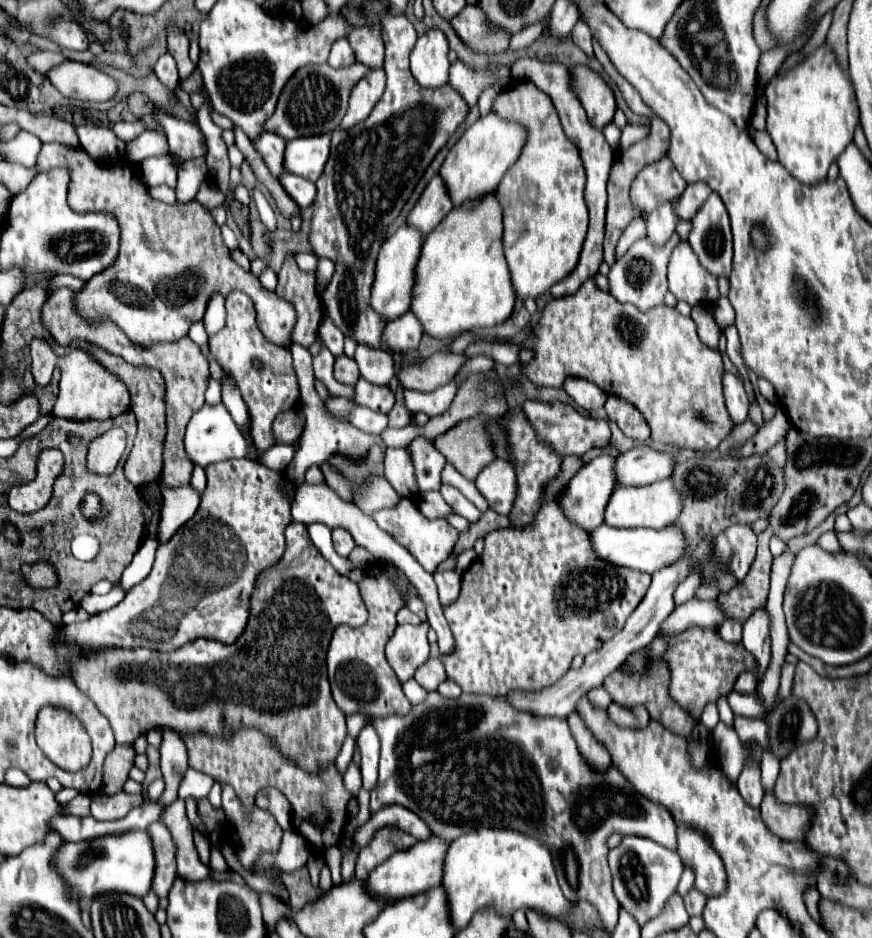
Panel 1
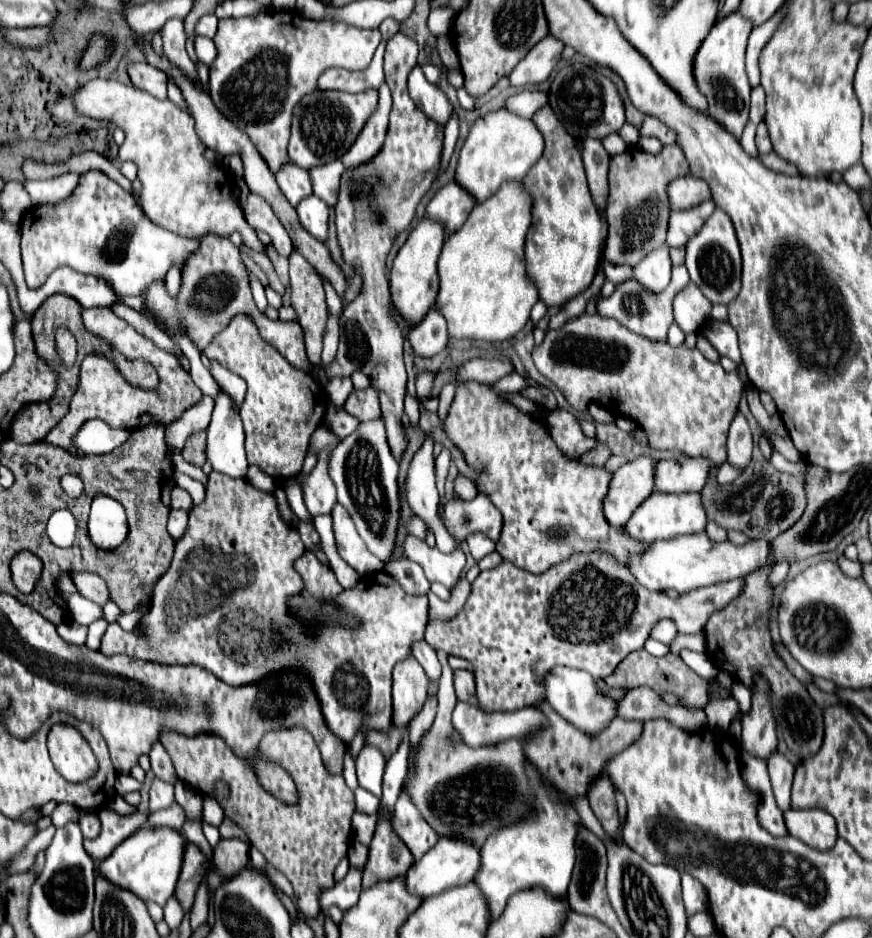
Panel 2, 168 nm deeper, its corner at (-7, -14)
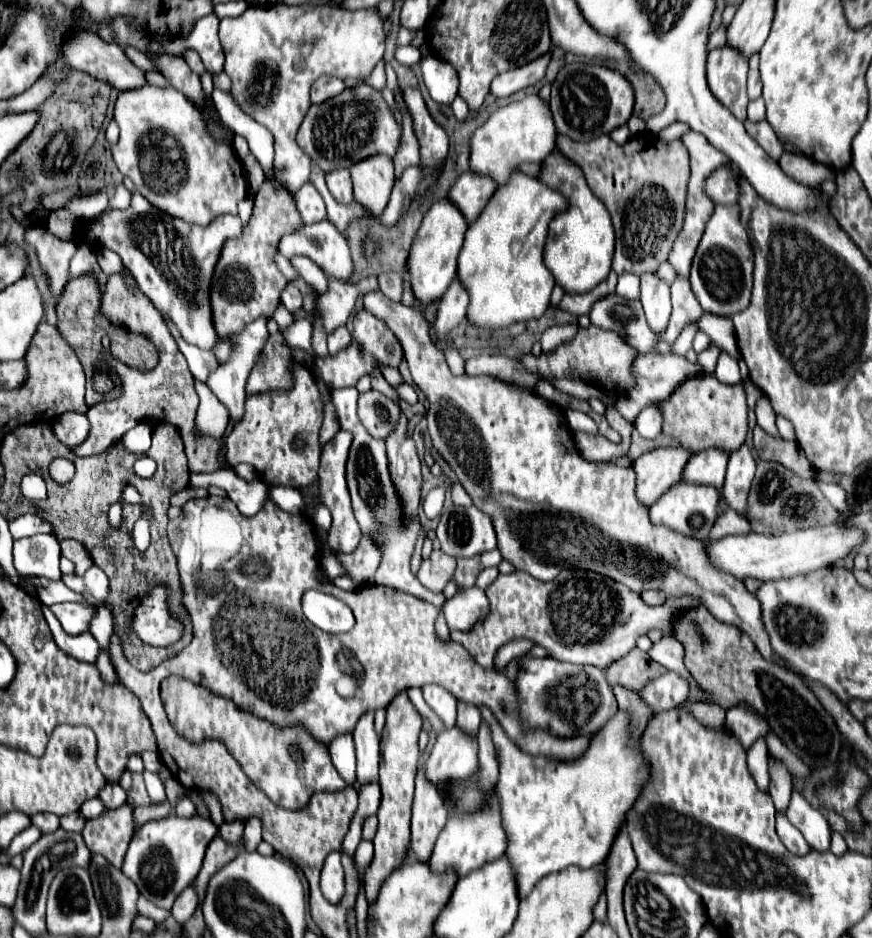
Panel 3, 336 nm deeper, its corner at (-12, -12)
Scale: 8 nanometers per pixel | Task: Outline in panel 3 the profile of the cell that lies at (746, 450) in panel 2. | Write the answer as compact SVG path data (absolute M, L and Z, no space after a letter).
M747 445L733 451L729 457L727 477L723 485L723 499L729 509L737 511L741 517L747 515L747 493L755 475L755 459Z

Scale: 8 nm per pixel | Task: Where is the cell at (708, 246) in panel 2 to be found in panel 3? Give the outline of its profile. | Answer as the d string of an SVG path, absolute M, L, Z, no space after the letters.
M715 205L705 235L697 247L689 281L705 313L731 317L747 309L753 287L753 249L739 219L739 205Z

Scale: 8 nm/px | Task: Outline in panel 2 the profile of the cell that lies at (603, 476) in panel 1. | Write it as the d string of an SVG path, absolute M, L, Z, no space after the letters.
M634 459L614 471L608 493L602 499L604 517L612 527L624 527L634 509L654 491L654 461Z

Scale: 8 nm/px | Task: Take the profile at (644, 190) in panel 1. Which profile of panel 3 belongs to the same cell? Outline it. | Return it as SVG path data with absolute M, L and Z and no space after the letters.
M723 165L721 169L715 169L705 181L705 189L709 197L713 197L713 203L719 205L735 205L739 201L739 177L737 171L729 165Z

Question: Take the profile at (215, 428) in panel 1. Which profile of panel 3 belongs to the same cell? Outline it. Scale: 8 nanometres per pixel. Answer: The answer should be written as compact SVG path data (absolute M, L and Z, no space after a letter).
M261 317L261 319L257 319L257 321L253 321L251 325L247 325L243 331L239 331L237 335L233 335L229 341L231 341L231 357L223 363L223 365L219 365L217 367L217 371L209 377L209 381L207 381L207 385L211 387L211 391L217 395L217 399L229 409L229 413L231 413L231 421L239 421L241 419L241 415L243 415L243 403L245 403L245 397L247 397L247 393L245 393L245 383L247 383L247 377L249 377L249 373L251 373L251 369L253 369L253 365L255 365L255 359L257 359L257 355L261 353L261 349L263 349L263 345L265 345L265 341L269 339L269 333L267 333L267 321Z

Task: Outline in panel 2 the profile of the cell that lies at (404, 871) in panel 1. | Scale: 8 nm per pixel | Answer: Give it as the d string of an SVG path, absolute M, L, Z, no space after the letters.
M438 839L438 843L420 861L414 861L404 879L412 895L428 899L452 887L470 883L476 871L478 871L478 847L472 847L472 843L456 843L456 839Z

